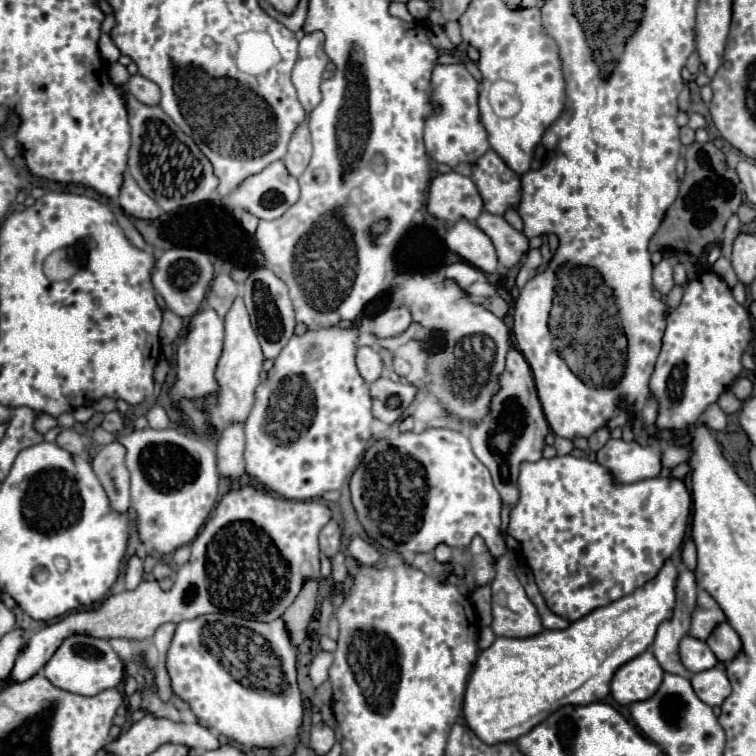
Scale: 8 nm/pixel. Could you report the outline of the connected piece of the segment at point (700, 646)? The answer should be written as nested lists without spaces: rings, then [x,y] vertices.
[[[685,636],[679,642],[679,658],[681,658],[683,666],[691,674],[709,670],[709,668],[713,668],[717,664],[717,658],[715,658],[715,654],[709,648],[707,648],[707,654],[705,654],[705,642],[697,640],[693,636]]]

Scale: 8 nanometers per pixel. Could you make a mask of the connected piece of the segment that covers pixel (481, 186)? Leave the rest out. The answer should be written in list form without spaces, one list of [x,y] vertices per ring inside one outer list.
[[[487,150],[487,154],[473,164],[473,168],[471,180],[475,182],[487,212],[503,214],[509,206],[519,204],[519,176],[493,150]]]

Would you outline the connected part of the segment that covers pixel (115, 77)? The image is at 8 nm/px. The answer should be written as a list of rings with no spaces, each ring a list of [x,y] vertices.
[[[113,62],[109,66],[109,76],[111,76],[111,82],[117,84],[117,86],[125,86],[125,82],[129,80],[129,72],[127,72],[127,66],[119,64],[119,62]]]

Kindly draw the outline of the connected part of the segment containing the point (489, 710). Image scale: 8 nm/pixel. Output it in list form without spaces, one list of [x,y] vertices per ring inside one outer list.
[[[667,560],[651,582],[647,582],[633,594],[627,594],[607,606],[589,612],[581,620],[571,622],[571,626],[565,630],[543,630],[531,638],[495,638],[495,642],[489,648],[481,650],[465,688],[463,718],[469,730],[475,732],[475,736],[481,742],[487,744],[513,742],[561,706],[591,704],[607,698],[615,670],[625,662],[633,660],[635,656],[643,654],[653,644],[657,626],[663,620],[671,618],[675,608],[677,576],[677,568],[671,560]]]

